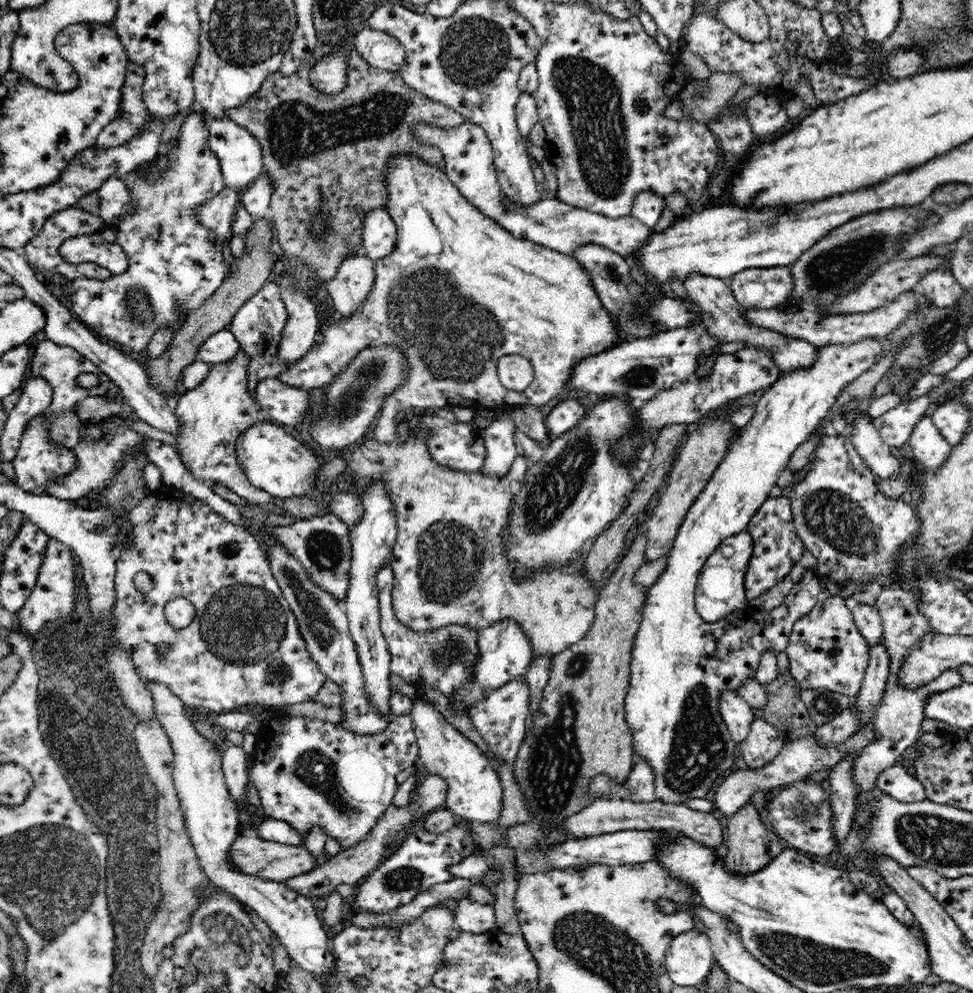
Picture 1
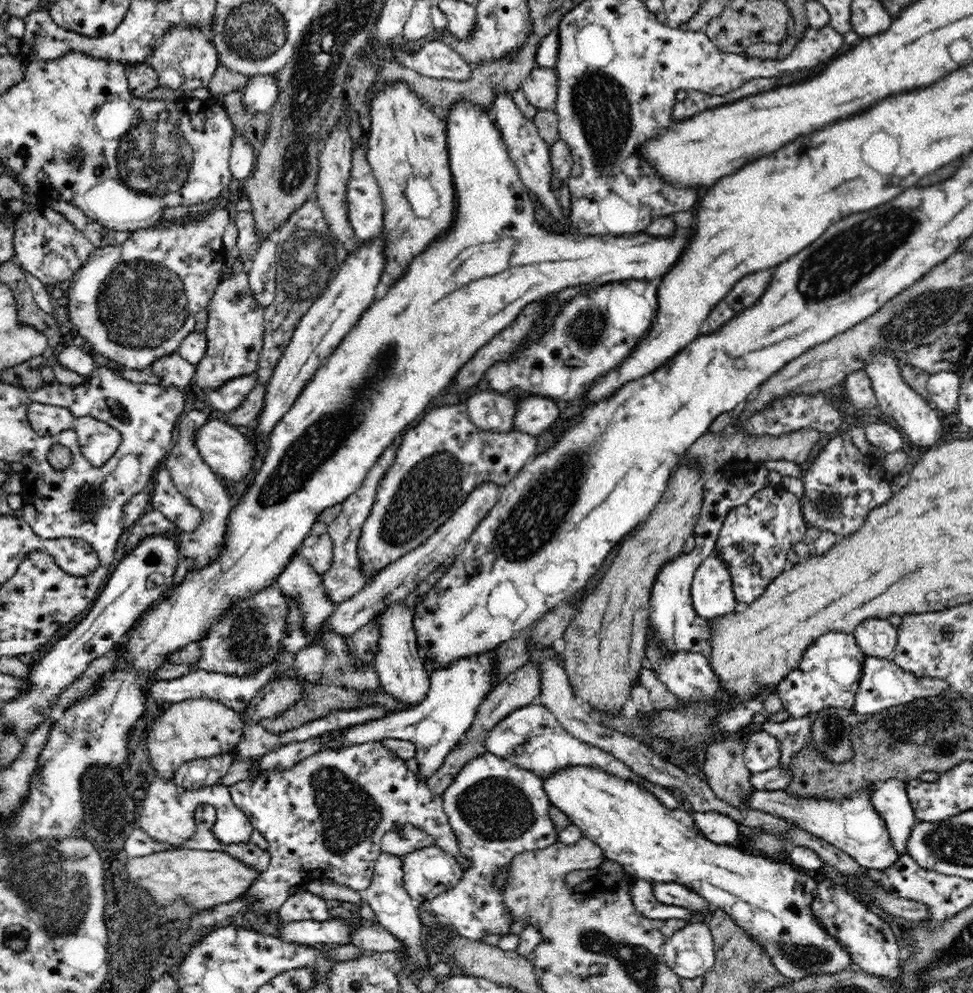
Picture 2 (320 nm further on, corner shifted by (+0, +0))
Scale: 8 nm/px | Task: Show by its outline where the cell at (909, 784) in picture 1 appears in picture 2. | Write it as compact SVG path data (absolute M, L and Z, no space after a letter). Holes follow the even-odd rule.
M888 778L877 783L871 794L871 803L884 819L892 846L898 854L906 854L906 844L918 820L907 795L905 781Z

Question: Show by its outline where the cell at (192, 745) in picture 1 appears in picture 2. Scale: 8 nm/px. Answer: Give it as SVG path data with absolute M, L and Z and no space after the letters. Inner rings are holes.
M219 754L208 758L196 758L181 764L173 774L173 781L184 789L220 786L220 779L236 760L232 754Z

